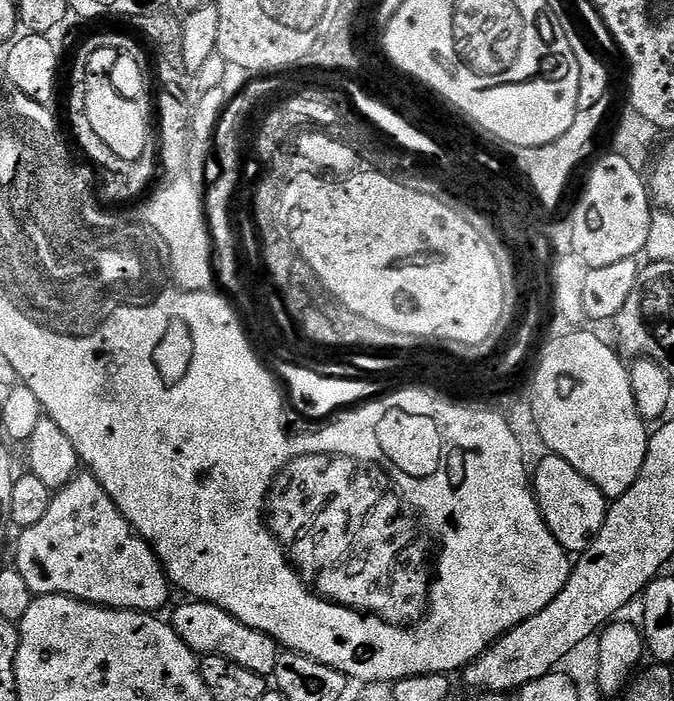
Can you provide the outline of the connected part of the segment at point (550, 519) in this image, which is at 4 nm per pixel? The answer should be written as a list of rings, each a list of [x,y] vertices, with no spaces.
[[[551,454],[543,456],[535,465],[531,481],[532,491],[536,494],[536,501],[550,534],[558,538],[558,542],[568,553],[585,552],[594,542],[594,538],[598,538],[606,522],[610,503],[608,497],[602,494],[602,490],[598,490],[598,486],[594,486],[594,482],[578,474],[578,470],[570,466],[570,462]]]

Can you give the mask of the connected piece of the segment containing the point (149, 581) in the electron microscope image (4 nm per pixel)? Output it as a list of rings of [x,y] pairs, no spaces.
[[[87,470],[81,471],[66,487],[59,489],[53,495],[50,510],[46,510],[46,515],[42,517],[42,522],[38,522],[38,526],[25,528],[19,535],[20,541],[17,544],[15,541],[14,544],[14,556],[16,552],[14,568],[25,578],[33,597],[73,596],[75,600],[85,600],[87,604],[99,604],[102,608],[119,608],[126,612],[147,612],[149,614],[159,613],[161,611],[159,608],[168,600],[168,592],[170,593],[168,575],[165,574],[164,568],[160,565],[160,559],[157,558],[156,552],[132,529],[130,522],[126,522],[126,518],[118,510],[114,498],[110,498],[110,494],[106,494],[106,490],[102,490],[98,478],[94,478],[92,473]]]

